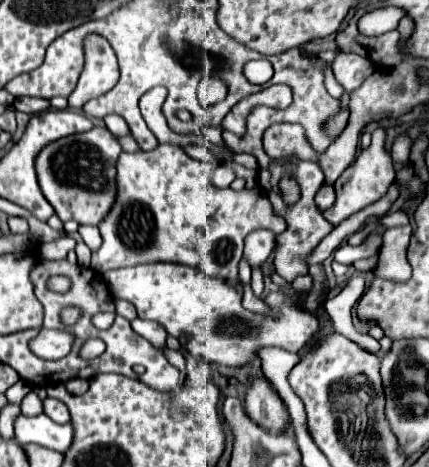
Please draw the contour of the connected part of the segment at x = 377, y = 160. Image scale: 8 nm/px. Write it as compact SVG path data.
M378 128L372 132L372 144L370 148L362 150L358 154L358 158L354 160L352 166L348 166L342 176L336 180L334 184L334 190L336 190L336 204L324 212L324 218L330 220L330 224L338 226L342 220L346 220L350 214L366 208L368 204L380 200L388 188L392 186L394 182L394 168L392 168L392 158L390 158L390 152L386 150L384 146L384 128Z

